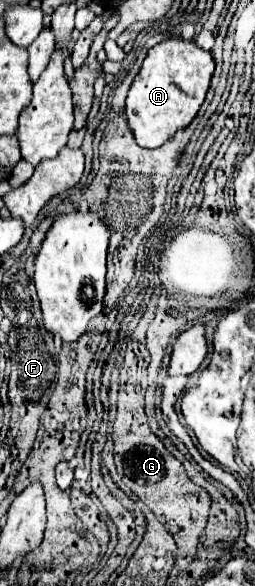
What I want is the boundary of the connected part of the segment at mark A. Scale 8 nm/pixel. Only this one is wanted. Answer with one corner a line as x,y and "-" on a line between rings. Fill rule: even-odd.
169,37
149,49
131,89
127,95
125,115
129,127
141,147
161,147
169,141
177,129
185,129
197,115
205,101
215,61
211,51
185,41
181,37

